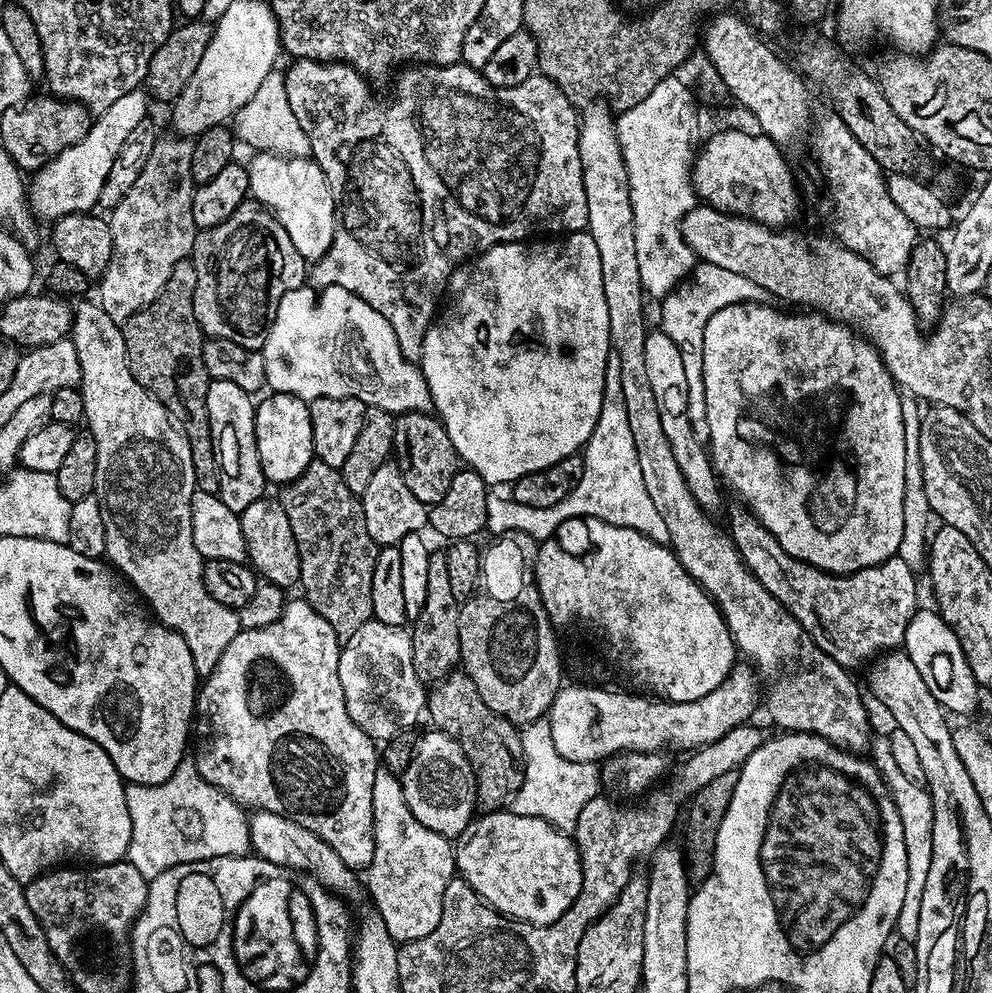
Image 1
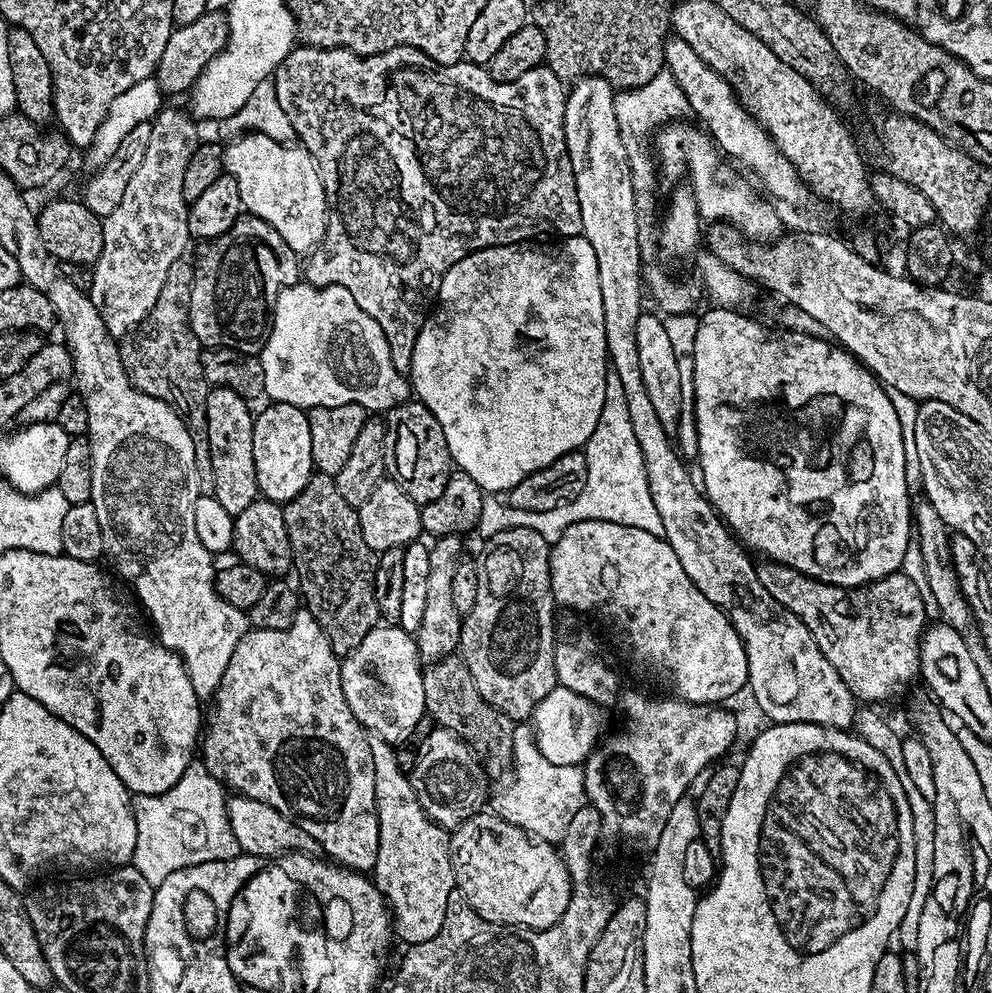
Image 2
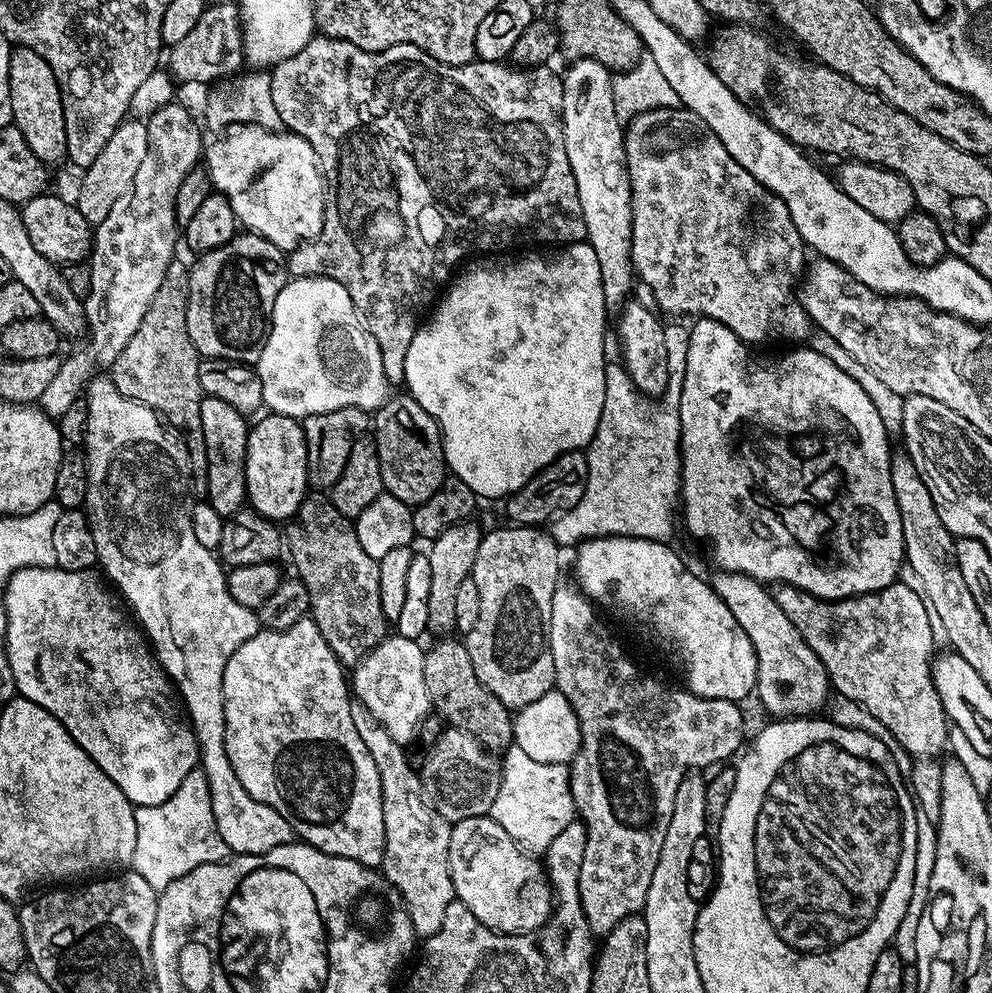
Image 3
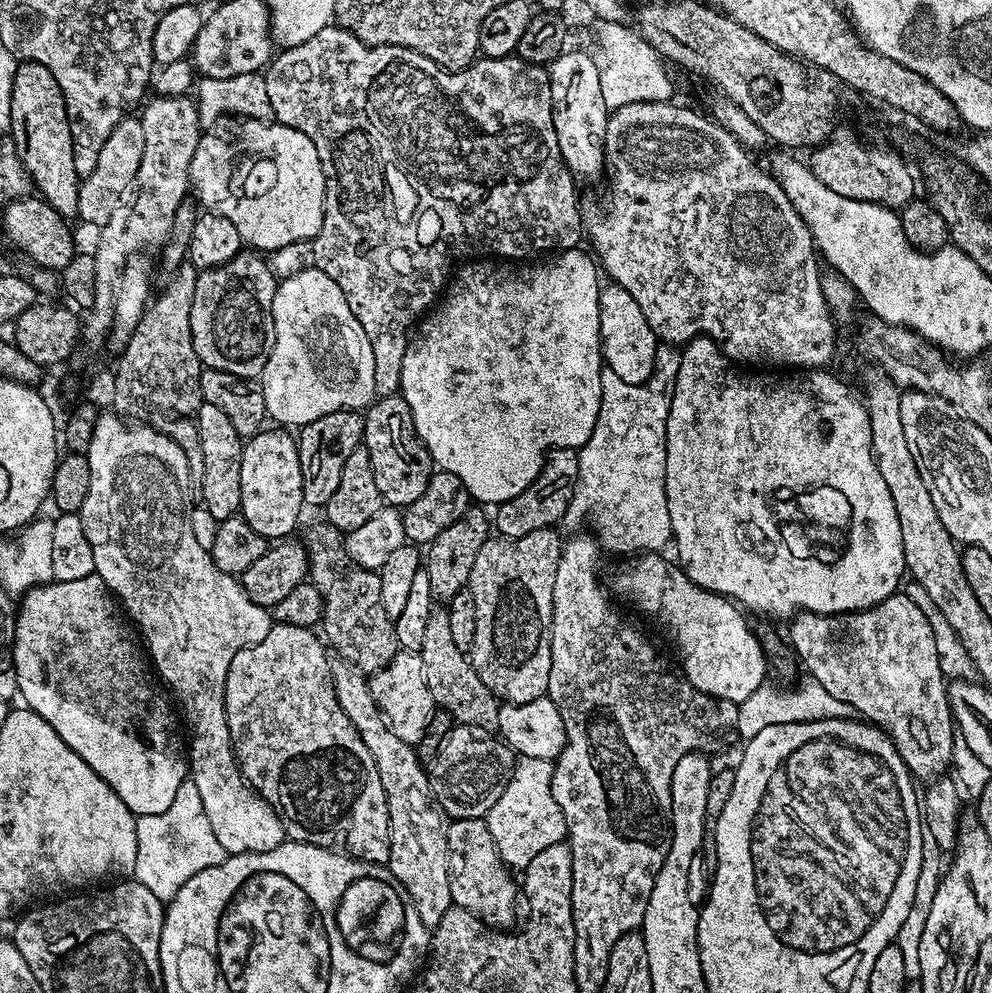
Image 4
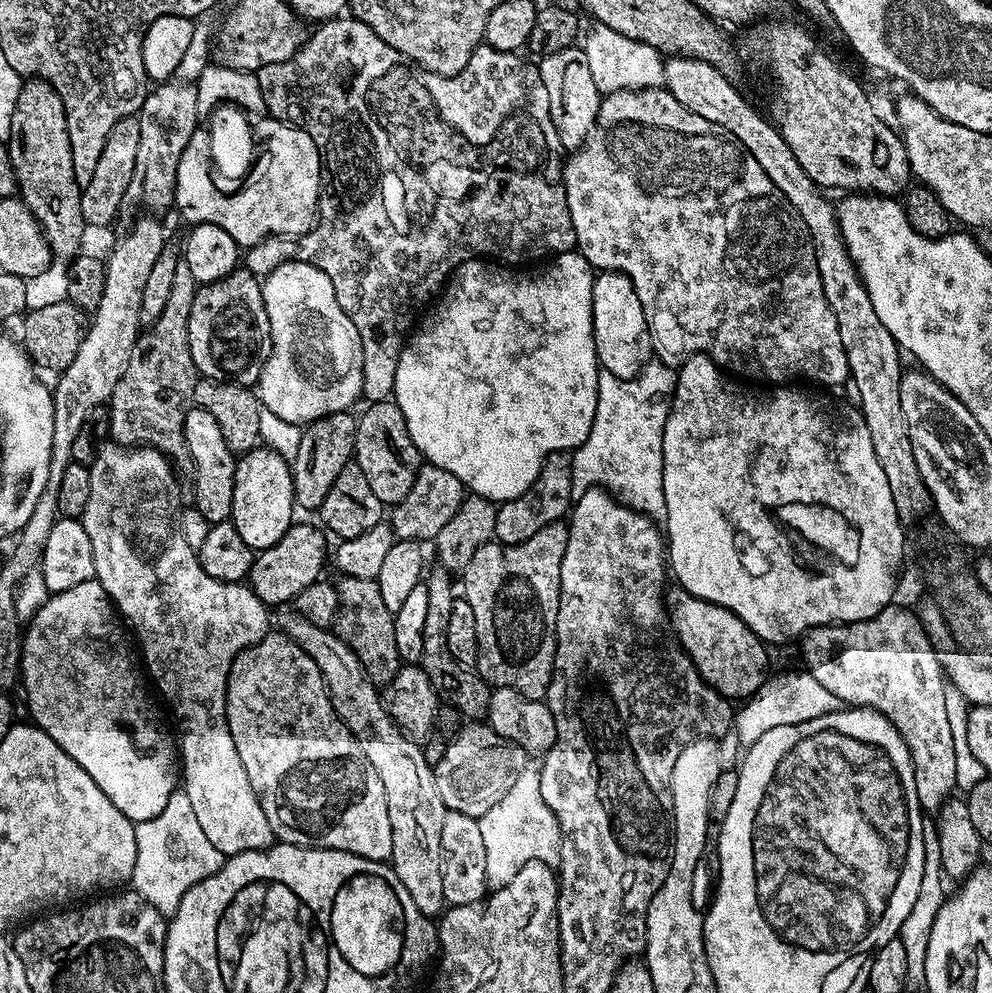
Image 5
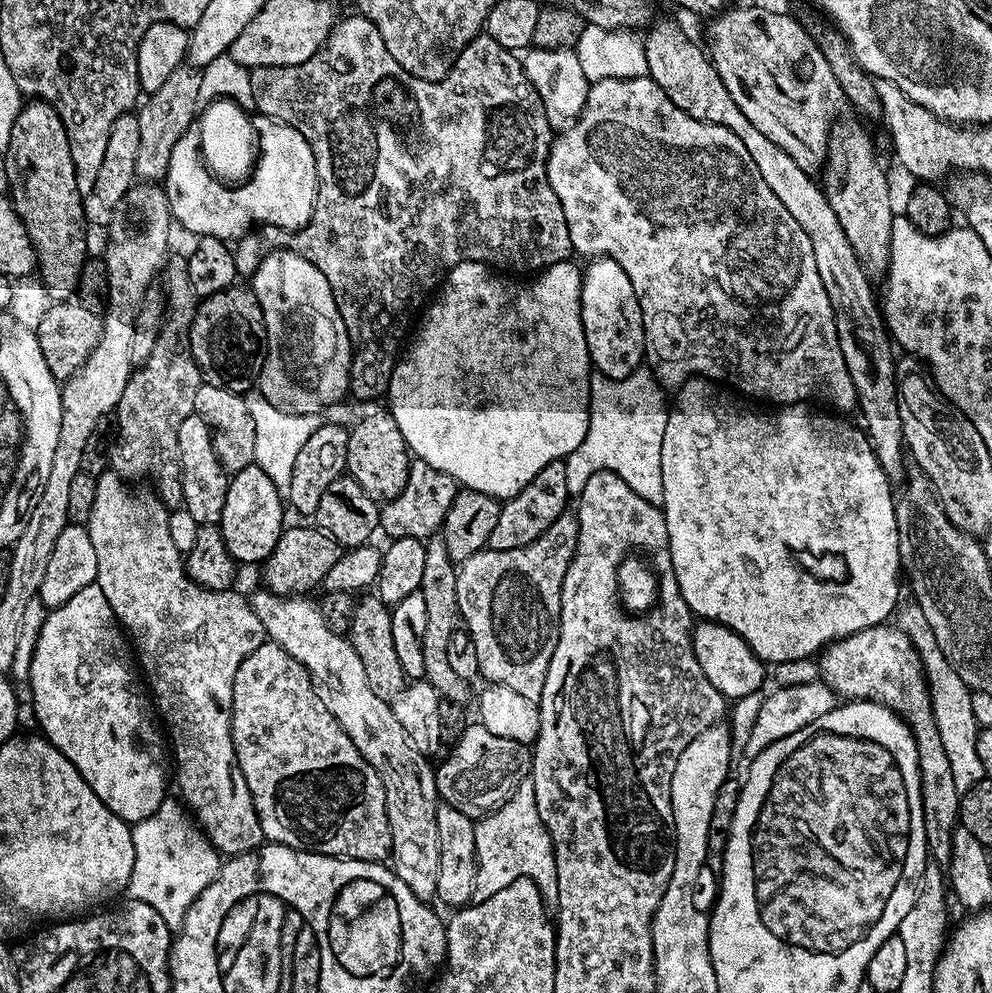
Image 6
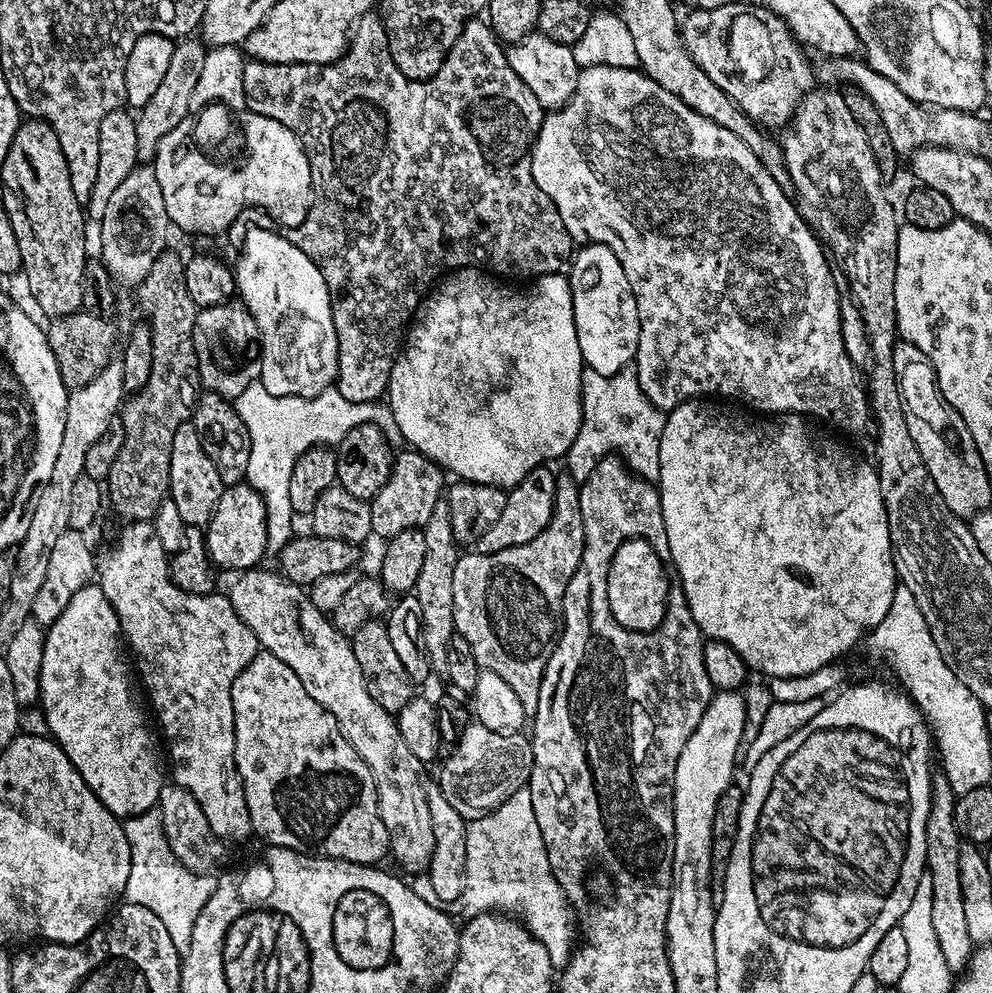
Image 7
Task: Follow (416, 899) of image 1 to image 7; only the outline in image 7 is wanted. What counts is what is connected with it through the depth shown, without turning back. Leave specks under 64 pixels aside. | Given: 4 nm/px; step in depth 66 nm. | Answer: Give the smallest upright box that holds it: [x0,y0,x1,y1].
[230,566,434,873]

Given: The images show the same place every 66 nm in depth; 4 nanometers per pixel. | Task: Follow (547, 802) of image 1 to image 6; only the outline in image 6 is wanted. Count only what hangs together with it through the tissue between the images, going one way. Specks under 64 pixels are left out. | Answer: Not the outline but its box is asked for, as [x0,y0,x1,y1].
[474,779,558,902]

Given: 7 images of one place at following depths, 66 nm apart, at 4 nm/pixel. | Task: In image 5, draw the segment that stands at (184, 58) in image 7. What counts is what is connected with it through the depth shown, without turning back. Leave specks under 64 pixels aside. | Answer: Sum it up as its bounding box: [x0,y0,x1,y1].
[128,82,197,214]

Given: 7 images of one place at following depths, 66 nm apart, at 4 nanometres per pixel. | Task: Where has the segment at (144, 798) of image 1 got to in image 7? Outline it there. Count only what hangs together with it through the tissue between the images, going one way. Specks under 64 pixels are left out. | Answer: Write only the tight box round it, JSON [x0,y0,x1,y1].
[123,811,217,946]

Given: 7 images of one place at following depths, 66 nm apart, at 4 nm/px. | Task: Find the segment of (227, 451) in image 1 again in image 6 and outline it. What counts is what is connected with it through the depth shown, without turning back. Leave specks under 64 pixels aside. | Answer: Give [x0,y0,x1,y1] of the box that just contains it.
[178,414,230,526]

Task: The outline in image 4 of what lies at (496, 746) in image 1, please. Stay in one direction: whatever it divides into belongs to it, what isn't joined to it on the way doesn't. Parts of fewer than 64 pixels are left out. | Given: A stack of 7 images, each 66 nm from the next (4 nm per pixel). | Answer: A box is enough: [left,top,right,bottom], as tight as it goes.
[418,607,501,733]

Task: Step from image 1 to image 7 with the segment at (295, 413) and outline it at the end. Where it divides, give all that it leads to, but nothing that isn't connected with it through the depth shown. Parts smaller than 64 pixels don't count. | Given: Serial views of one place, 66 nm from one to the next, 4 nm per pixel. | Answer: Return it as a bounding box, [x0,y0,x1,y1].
[206,482,268,570]

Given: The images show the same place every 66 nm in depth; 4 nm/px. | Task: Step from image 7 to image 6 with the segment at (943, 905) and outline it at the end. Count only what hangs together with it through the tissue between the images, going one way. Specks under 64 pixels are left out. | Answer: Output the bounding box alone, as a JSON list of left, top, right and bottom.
[819,622,960,866]

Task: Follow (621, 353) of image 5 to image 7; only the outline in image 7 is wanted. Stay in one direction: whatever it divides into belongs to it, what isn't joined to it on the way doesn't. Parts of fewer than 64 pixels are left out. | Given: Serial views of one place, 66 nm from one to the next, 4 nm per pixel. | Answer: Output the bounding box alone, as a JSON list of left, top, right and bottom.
[566,243,640,376]

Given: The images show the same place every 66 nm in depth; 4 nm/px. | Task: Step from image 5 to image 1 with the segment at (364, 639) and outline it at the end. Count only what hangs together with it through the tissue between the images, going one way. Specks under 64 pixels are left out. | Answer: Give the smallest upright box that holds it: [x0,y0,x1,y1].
[279,459,378,642]

